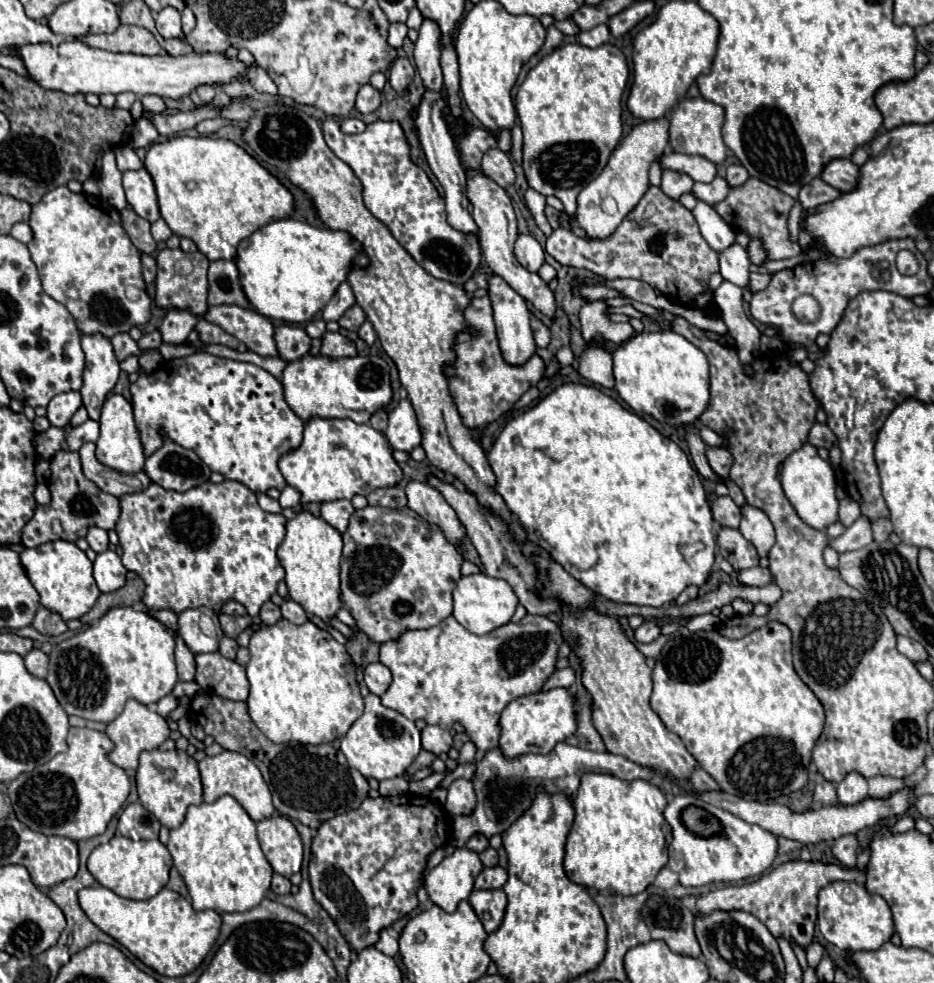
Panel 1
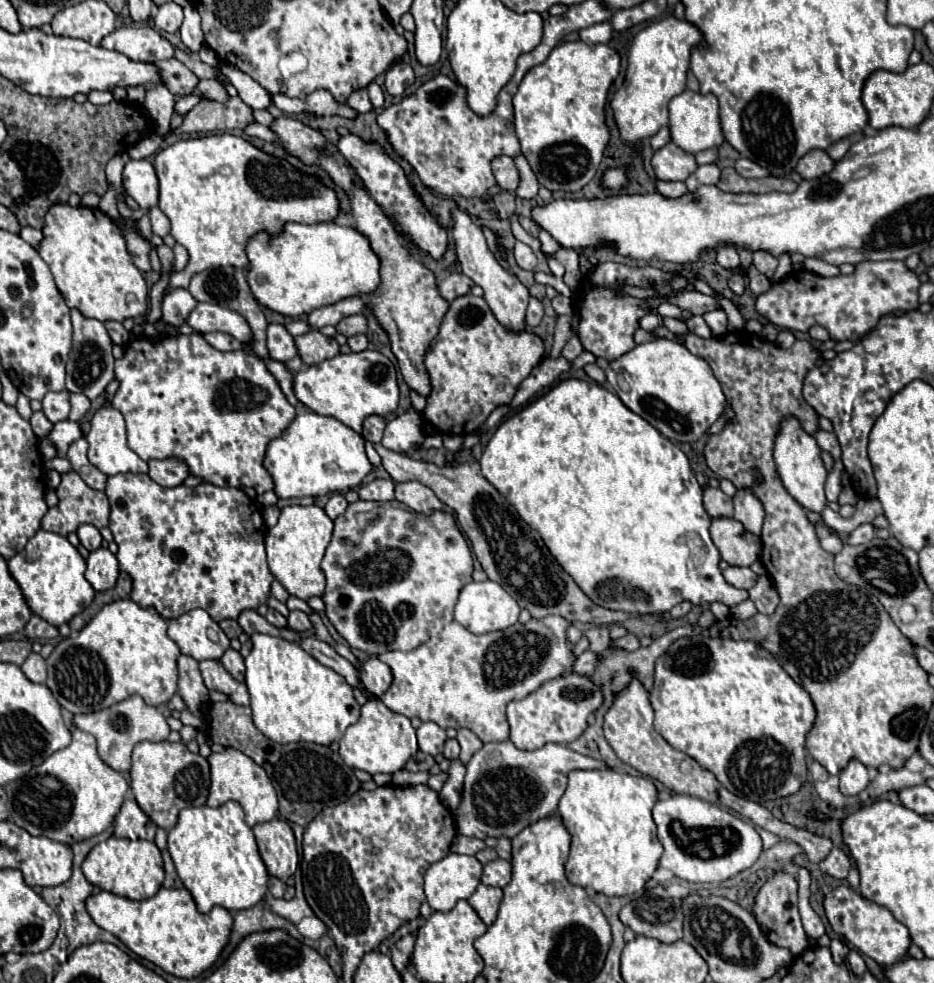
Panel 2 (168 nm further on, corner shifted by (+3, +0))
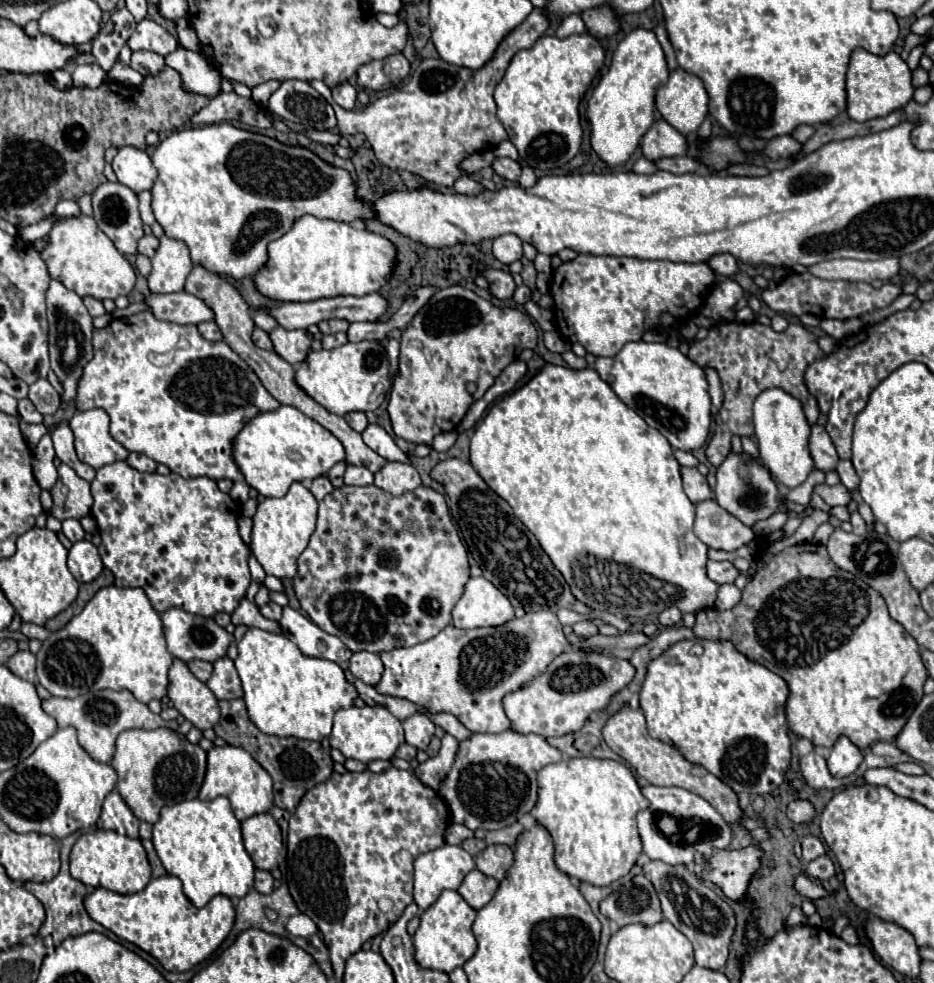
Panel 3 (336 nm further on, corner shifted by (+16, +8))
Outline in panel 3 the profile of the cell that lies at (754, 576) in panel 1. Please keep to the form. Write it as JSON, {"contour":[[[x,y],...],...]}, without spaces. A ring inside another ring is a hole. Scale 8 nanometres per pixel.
{"contour":[[[708,561],[708,577],[720,585],[734,583],[740,571],[730,561]]]}

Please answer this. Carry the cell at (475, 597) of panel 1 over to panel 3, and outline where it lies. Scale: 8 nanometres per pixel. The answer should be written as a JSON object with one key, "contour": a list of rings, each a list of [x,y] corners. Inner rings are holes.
{"contour":[[[470,577],[452,609],[452,625],[460,629],[496,627],[512,617],[510,601],[484,577]]]}

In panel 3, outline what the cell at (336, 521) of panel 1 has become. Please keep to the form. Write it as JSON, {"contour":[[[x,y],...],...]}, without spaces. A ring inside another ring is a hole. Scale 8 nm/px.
{"contour":[[[316,477],[310,485],[308,485],[308,489],[312,491],[312,495],[318,499],[318,501],[322,501],[328,493],[332,493],[332,483],[326,479],[326,477]]]}

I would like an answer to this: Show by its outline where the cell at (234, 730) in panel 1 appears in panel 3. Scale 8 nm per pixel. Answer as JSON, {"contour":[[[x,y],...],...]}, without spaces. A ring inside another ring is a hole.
{"contour":[[[222,699],[218,701],[220,705],[220,721],[214,725],[214,733],[222,737],[228,745],[244,747],[272,777],[274,781],[274,805],[286,811],[294,811],[300,799],[304,797],[306,791],[312,787],[328,781],[328,777],[334,771],[332,757],[322,749],[318,741],[304,741],[296,737],[272,737],[264,735],[250,719],[244,707],[242,699]]]}

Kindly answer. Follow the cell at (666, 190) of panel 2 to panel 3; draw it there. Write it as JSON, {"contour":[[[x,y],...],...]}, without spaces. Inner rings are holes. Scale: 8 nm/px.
{"contour":[[[640,157],[640,159],[634,163],[632,171],[634,171],[634,173],[646,173],[646,175],[650,175],[650,173],[656,173],[656,171],[658,171],[658,167],[656,167],[652,161],[648,161],[648,159]]]}

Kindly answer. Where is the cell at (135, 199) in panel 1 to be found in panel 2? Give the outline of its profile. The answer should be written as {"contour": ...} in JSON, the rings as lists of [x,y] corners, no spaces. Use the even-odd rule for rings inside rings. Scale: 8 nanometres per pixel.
{"contour":[[[129,161],[123,169],[123,183],[141,209],[151,209],[157,205],[159,181],[151,161]]]}

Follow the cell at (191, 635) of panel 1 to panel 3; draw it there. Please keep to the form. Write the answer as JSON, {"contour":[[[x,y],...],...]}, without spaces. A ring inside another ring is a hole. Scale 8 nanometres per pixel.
{"contour":[[[172,607],[162,613],[162,625],[164,625],[168,651],[174,657],[182,659],[184,663],[188,663],[192,659],[204,659],[204,661],[214,663],[216,659],[226,655],[226,649],[232,643],[232,635],[228,635],[224,627],[216,625],[214,619],[204,619],[200,615],[192,615],[184,609],[178,609],[178,607]]]}

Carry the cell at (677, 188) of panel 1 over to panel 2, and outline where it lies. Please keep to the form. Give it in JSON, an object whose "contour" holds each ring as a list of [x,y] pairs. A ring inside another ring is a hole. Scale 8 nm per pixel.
{"contour":[[[669,141],[665,147],[653,153],[651,165],[655,177],[663,181],[685,181],[697,169],[695,155],[685,153],[673,141]]]}

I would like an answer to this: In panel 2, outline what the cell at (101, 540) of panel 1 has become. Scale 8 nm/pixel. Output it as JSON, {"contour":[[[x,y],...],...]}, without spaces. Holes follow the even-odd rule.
{"contour":[[[81,525],[81,527],[77,529],[77,535],[79,535],[81,545],[83,545],[87,551],[95,551],[95,549],[101,547],[103,537],[101,537],[101,533],[99,533],[97,527],[93,527],[93,525]]]}

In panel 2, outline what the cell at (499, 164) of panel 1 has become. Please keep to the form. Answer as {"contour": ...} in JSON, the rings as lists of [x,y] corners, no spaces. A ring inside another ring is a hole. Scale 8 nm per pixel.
{"contour":[[[501,155],[501,157],[495,157],[491,165],[493,165],[493,175],[497,179],[497,185],[509,193],[515,193],[515,189],[519,185],[519,171],[517,171],[513,159]]]}

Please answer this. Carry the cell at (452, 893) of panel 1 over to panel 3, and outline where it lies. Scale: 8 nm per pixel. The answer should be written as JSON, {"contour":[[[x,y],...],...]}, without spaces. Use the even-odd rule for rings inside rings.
{"contour":[[[442,845],[422,853],[414,861],[413,899],[416,905],[428,909],[442,891],[458,889],[472,869],[474,859],[462,847]]]}

